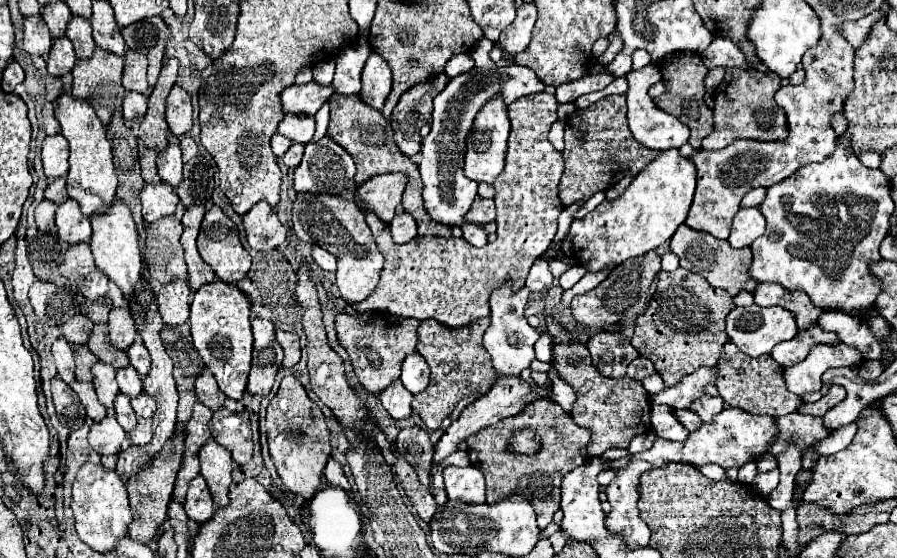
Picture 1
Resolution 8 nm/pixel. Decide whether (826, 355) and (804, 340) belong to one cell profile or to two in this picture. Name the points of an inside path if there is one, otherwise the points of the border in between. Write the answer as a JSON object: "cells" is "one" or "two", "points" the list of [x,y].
{"cells":"two","points":[[784,368],[804,361],[815,345],[835,346],[840,342]]}

